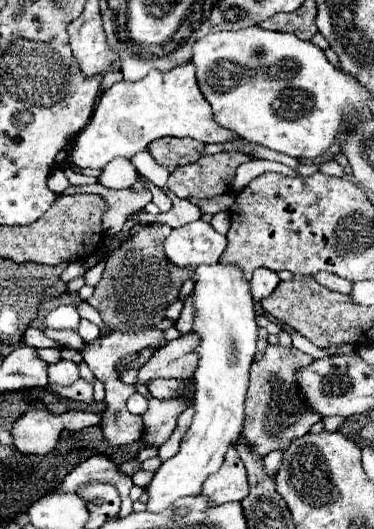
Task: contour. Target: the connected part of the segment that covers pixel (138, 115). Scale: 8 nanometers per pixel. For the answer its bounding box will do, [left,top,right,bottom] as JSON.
[69,63,239,169]

